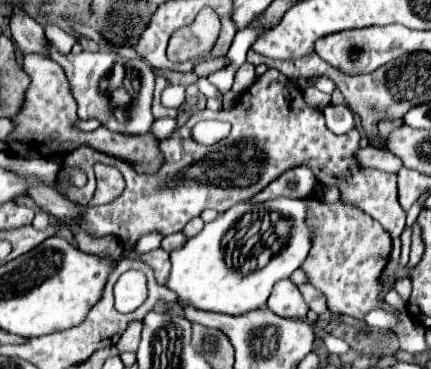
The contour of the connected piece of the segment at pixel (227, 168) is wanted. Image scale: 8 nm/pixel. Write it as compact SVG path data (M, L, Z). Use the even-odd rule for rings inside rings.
M266 71L258 79L258 83L254 83L238 97L232 111L214 113L210 109L200 109L190 115L184 127L178 127L170 137L162 139L158 147L164 163L154 173L136 173L132 163L128 163L126 159L80 145L64 157L58 175L68 175L72 169L80 169L88 175L88 185L84 189L78 189L74 185L64 189L68 201L84 207L96 191L94 163L100 161L104 165L114 165L126 181L122 197L108 203L112 207L88 207L70 223L92 237L114 237L122 245L134 245L142 235L152 231L158 231L160 235L182 231L184 225L192 217L200 215L204 209L216 209L224 213L232 205L242 203L262 191L286 169L306 163L316 173L322 185L336 185L342 193L342 201L352 203L372 215L392 235L392 239L398 239L404 231L406 217L404 209L398 203L396 175L378 169L364 171L354 159L358 139L360 133L356 129L344 135L334 135L326 127L326 119L320 109L308 107L302 97L300 101L294 99L294 91L290 89L286 77L282 77L278 71ZM202 119L230 121L232 131L216 145L196 145L190 139L190 129Z

